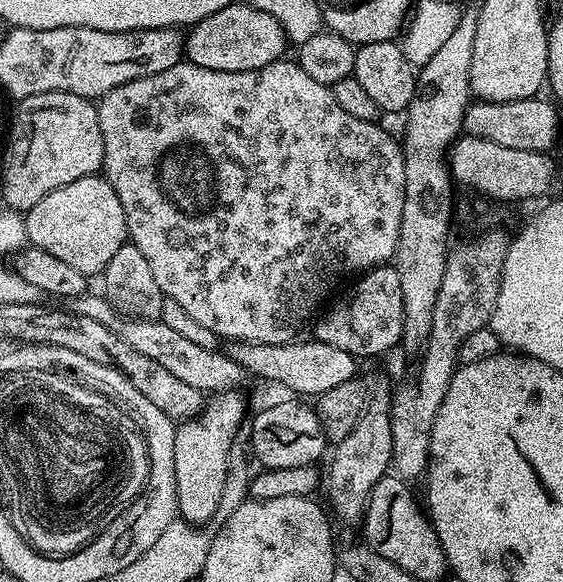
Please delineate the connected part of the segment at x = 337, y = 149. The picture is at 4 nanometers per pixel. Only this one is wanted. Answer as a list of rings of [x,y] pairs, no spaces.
[[[280,59],[269,63],[269,67],[257,67],[257,71],[217,71],[209,67],[197,67],[189,60],[182,60],[179,64],[169,67],[169,71],[157,71],[157,75],[149,75],[141,79],[133,79],[121,87],[113,87],[105,96],[98,98],[97,108],[99,110],[99,122],[101,123],[101,139],[103,140],[103,167],[102,176],[117,191],[117,199],[121,199],[121,207],[125,211],[125,223],[127,224],[127,236],[130,244],[145,255],[145,260],[149,263],[153,271],[153,279],[157,279],[157,287],[161,287],[164,298],[173,300],[190,316],[197,319],[203,327],[216,333],[219,339],[227,341],[248,341],[251,344],[269,343],[270,345],[286,345],[288,341],[296,340],[299,328],[310,322],[316,316],[315,308],[342,283],[346,277],[354,278],[362,275],[368,269],[377,269],[380,265],[388,264],[394,258],[397,239],[401,231],[401,211],[405,207],[405,163],[403,162],[403,151],[398,140],[395,141],[382,129],[382,124],[357,119],[354,115],[349,115],[341,108],[337,99],[333,99],[330,88],[316,79],[307,75],[305,70],[294,60]]]

